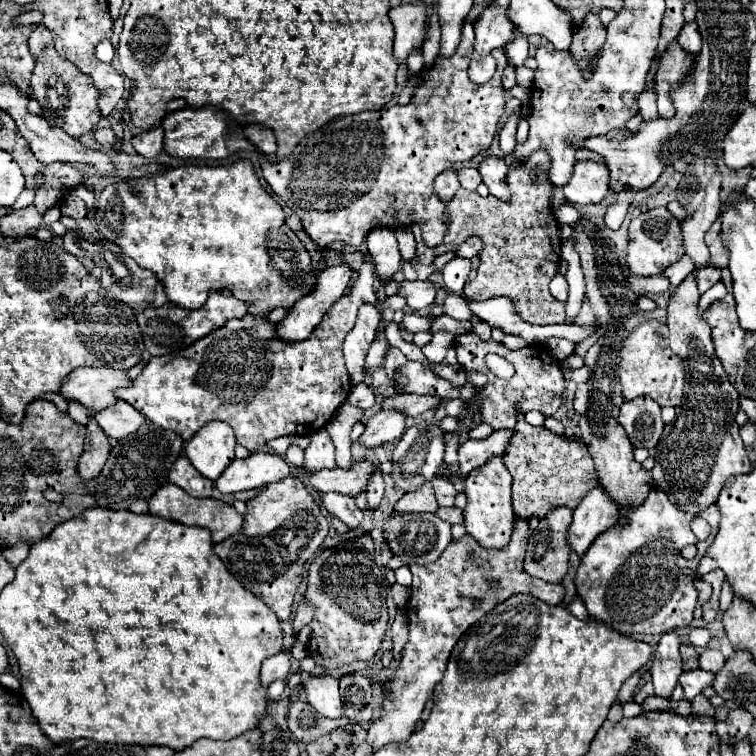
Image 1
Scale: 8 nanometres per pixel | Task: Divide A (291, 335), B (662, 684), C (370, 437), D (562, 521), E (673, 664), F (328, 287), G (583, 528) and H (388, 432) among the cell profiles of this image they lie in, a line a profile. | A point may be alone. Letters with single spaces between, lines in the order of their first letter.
A F
B E
C H
D
G

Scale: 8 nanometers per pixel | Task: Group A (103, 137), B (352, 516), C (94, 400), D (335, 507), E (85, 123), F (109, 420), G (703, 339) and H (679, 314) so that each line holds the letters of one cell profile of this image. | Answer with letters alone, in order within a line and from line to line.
A
B D
C
E
F
G H

